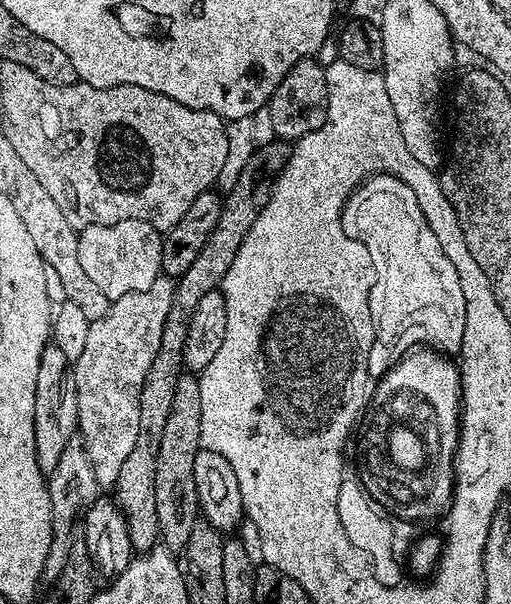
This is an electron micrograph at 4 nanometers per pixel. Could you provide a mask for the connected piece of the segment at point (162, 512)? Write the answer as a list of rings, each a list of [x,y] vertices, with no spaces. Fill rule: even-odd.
[[[182,372],[179,383],[175,383],[175,395],[171,398],[171,411],[167,414],[167,423],[163,427],[163,439],[159,439],[159,455],[155,471],[155,507],[159,515],[161,528],[160,540],[164,548],[177,555],[184,550],[191,531],[199,520],[197,496],[195,495],[195,455],[201,447],[201,420],[203,419],[203,403],[199,399],[199,383],[192,372]]]

